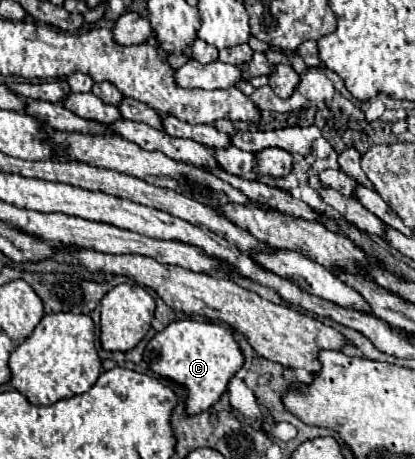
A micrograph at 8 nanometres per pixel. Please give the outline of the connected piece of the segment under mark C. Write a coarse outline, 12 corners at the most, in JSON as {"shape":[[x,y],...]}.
{"shape":[[192,317],[144,349],[160,377],[208,411],[244,363],[234,333]]}

